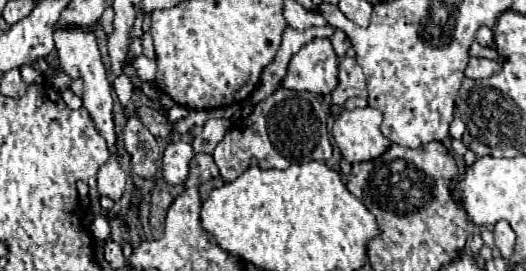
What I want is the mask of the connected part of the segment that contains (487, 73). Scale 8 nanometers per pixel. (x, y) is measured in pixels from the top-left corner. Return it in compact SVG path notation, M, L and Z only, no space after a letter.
M471 57L469 63L467 63L467 69L465 69L465 77L471 77L471 79L485 79L485 77L491 77L495 73L499 73L501 67L497 61L491 61L491 59L475 59Z

